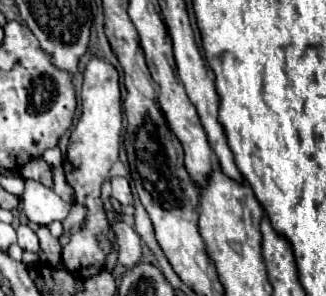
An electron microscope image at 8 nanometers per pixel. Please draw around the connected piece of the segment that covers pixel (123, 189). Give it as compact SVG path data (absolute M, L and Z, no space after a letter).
M113 178L113 180L111 180L111 186L113 186L111 196L113 196L115 200L119 200L121 206L133 204L133 196L131 196L131 188L129 188L127 178Z

